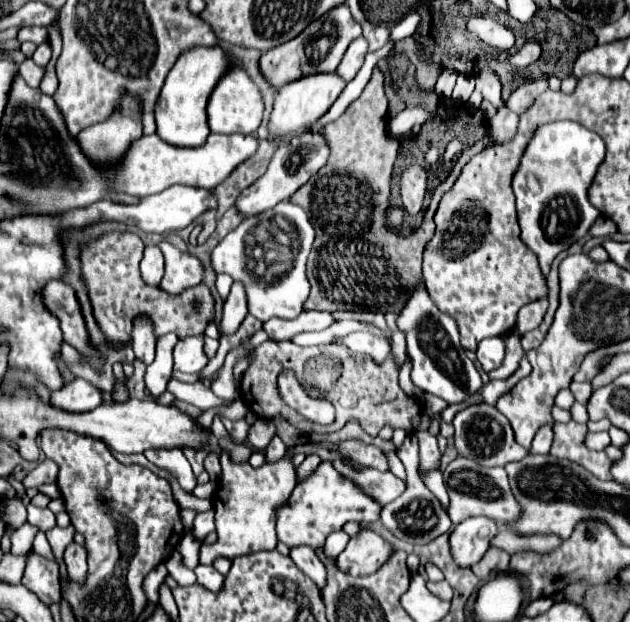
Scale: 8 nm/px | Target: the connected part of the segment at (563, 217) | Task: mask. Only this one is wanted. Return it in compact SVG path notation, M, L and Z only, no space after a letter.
M575 121L541 125L527 145L521 165L513 175L513 193L517 197L521 241L539 257L545 275L553 259L571 243L587 237L591 223L599 217L599 211L587 199L587 187L603 157L603 139Z

